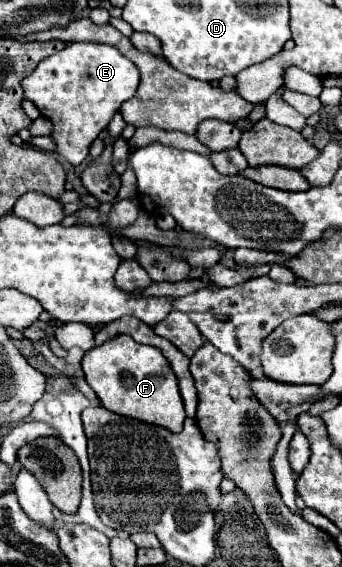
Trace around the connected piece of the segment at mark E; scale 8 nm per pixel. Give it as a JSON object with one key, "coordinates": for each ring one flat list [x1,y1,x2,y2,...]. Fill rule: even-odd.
{"coordinates":[[69,43,59,53,43,59,39,67,21,81,21,85,25,97,35,103,45,119,51,119,51,137,57,143,59,155,63,155,71,165,79,165,87,157,89,145,119,111,119,105,135,95,139,71,111,45]]}

